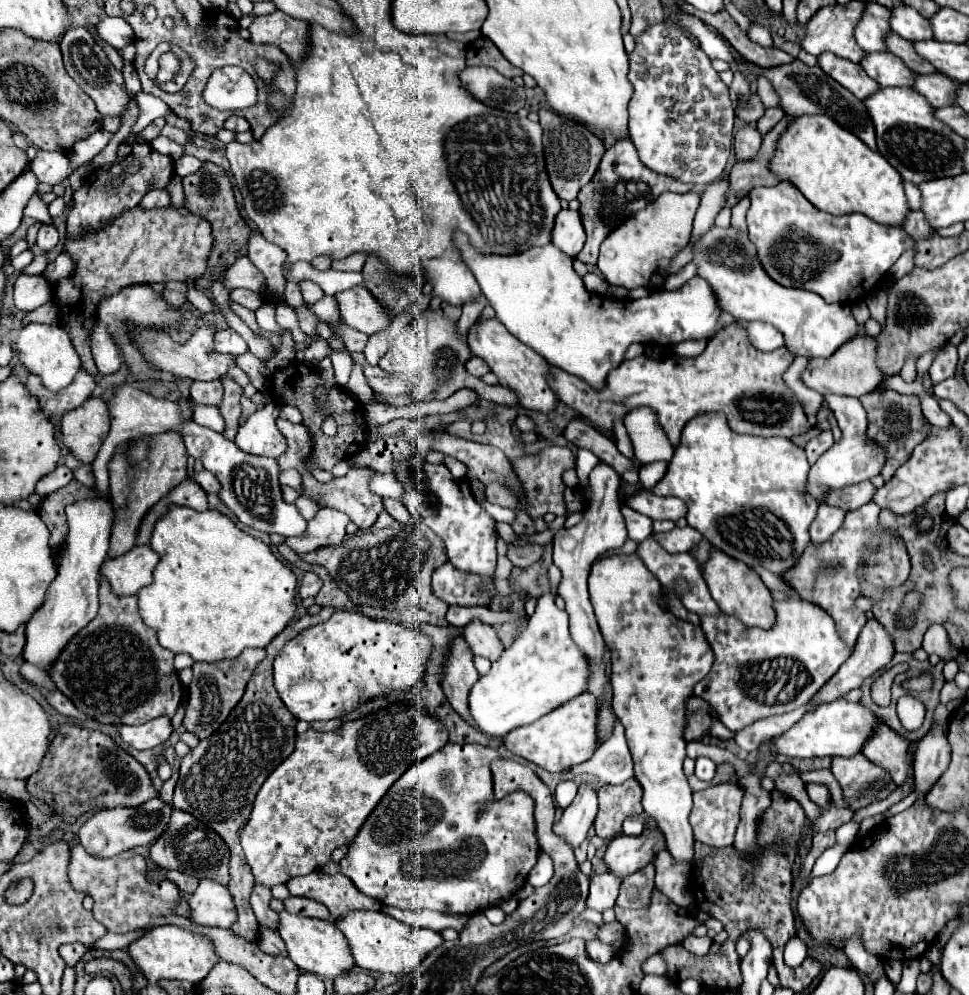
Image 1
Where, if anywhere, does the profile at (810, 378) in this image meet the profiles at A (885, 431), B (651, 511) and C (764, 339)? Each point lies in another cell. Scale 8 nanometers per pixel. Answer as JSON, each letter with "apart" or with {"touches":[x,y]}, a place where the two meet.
{"A":{"touches":[867,393]},"B":"apart","C":"apart"}

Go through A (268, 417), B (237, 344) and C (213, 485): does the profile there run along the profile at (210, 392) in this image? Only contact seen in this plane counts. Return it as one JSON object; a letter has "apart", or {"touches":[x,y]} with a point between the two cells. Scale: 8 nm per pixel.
{"A":"apart","B":"apart","C":"apart"}

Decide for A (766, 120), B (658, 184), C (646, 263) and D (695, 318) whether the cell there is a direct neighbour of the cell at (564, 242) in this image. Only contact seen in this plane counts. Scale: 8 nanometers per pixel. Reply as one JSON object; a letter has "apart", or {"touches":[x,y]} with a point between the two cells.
{"A":"apart","B":{"touches":[584,233]},"C":"apart","D":{"touches":[562,250]}}

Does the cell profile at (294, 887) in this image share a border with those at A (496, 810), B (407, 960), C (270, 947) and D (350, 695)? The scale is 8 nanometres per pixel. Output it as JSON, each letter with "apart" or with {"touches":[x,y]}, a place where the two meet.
{"A":{"touches":[359,889]},"B":{"touches":[357,909]},"C":"apart","D":"apart"}

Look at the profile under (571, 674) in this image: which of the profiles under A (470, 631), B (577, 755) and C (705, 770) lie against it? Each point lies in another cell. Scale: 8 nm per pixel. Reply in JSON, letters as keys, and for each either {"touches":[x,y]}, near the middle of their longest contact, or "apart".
{"A":{"touches":[499,656]},"B":{"touches":[542,716]},"C":"apart"}

